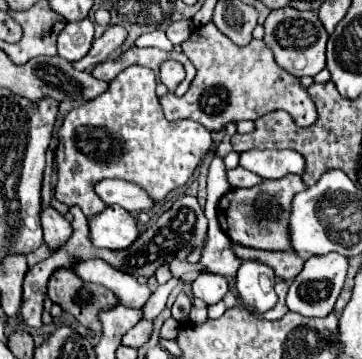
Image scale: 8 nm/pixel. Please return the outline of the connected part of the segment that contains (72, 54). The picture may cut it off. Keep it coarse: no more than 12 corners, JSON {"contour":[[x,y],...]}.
{"contour":[[86,17],[66,23],[58,35],[58,55],[78,61],[94,41]]}

